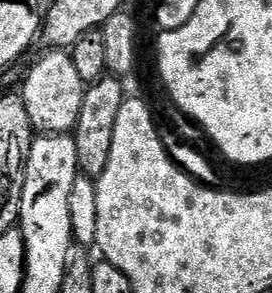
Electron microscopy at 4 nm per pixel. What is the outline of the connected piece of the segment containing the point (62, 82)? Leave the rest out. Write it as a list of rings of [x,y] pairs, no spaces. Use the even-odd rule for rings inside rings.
[[[49,49],[46,55],[25,75],[25,84],[19,88],[23,105],[27,105],[30,128],[37,133],[64,135],[72,132],[79,121],[79,109],[87,84],[75,70],[73,56],[65,49]]]

